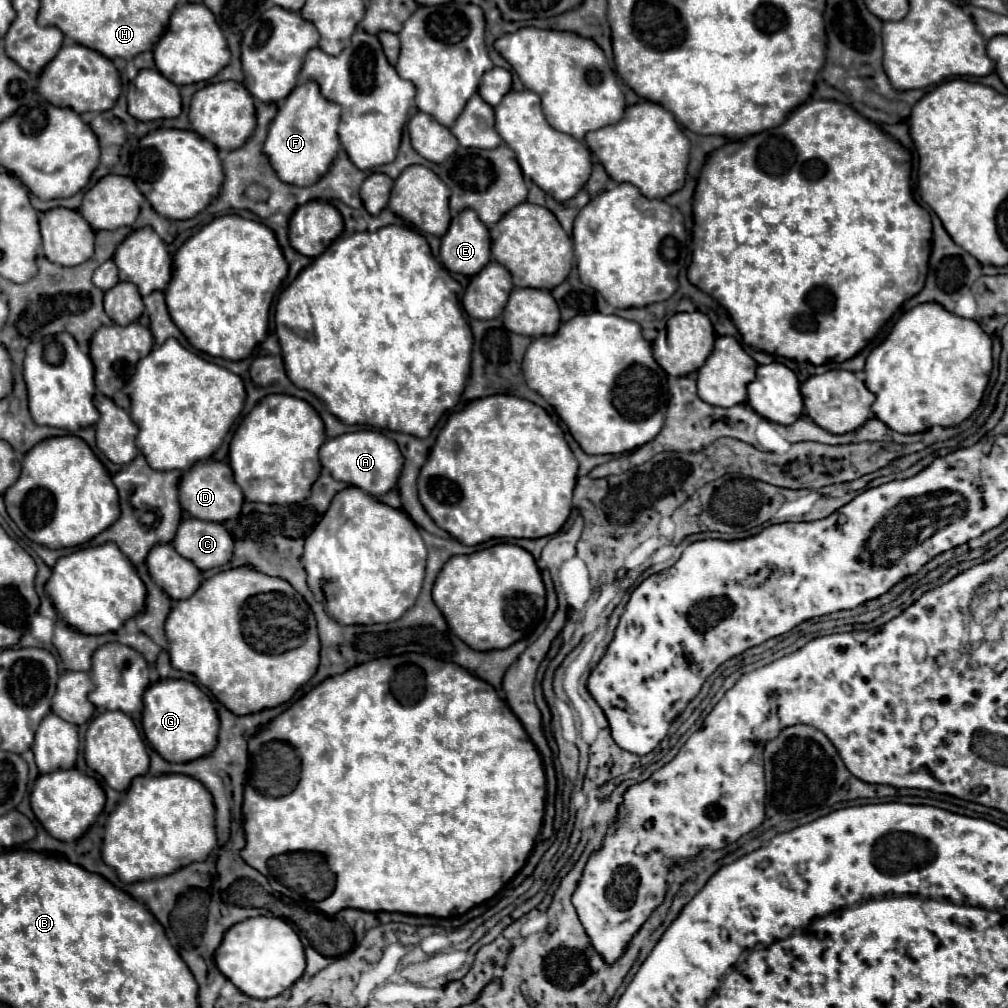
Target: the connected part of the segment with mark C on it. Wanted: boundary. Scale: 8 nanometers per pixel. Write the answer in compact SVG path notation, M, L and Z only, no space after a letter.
M198 518L182 520L172 546L200 570L220 568L232 558L232 536L218 522Z

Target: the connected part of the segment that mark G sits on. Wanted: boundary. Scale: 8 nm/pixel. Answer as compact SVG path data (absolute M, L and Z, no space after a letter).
M158 680L146 688L142 730L150 746L168 762L190 762L210 754L218 742L218 714L212 700L188 680Z

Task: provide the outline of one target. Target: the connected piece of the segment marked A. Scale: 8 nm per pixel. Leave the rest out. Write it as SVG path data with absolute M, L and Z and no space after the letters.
M358 430L326 440L320 448L320 462L336 480L354 484L356 488L374 496L392 490L402 470L402 454L396 442L372 430Z

